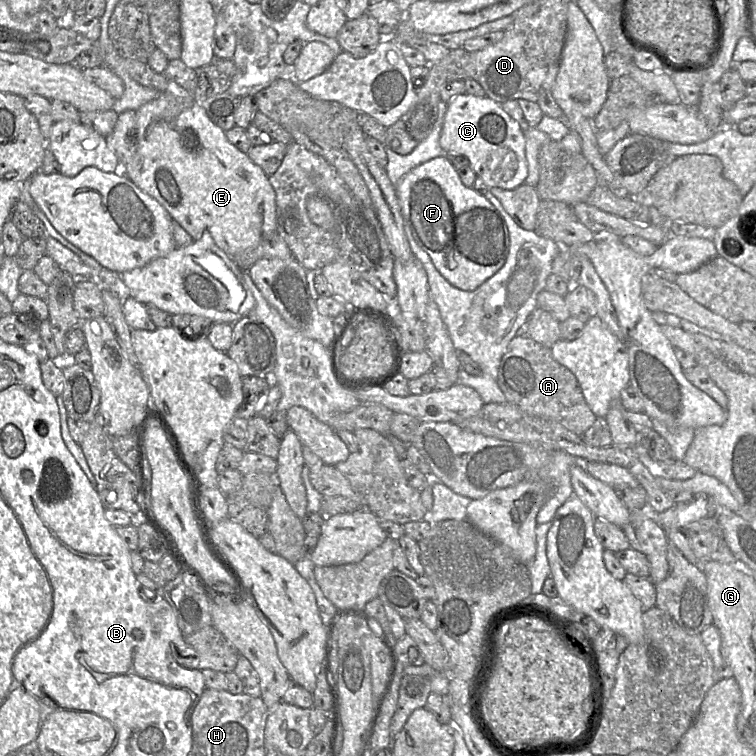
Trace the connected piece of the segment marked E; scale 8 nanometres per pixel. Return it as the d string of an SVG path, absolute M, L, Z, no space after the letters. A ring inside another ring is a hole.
M168 81L166 90L158 98L144 104L137 111L138 148L127 164L122 166L130 178L141 190L156 199L170 214L174 222L179 223L184 230L195 240L203 236L210 236L216 245L222 249L237 264L242 254L249 249L254 249L265 237L272 237L277 233L276 194L269 182L268 176L262 168L255 164L246 153L240 151L226 137L225 131L217 126L207 115L203 106L196 101L193 94L188 92L174 81Z

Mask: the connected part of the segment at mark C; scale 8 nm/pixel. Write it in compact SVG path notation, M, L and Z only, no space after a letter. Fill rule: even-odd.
M467 93L453 97L447 103L439 143L445 152L467 157L471 169L488 188L498 187L512 190L525 183L528 168L525 156L524 132L518 122L503 110L501 103L497 103L489 97L477 97Z

